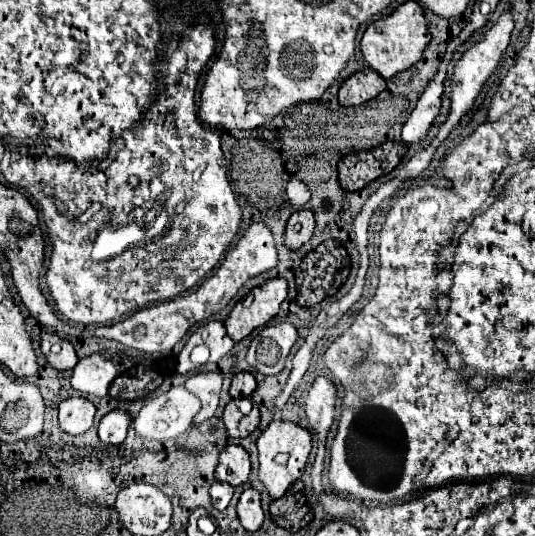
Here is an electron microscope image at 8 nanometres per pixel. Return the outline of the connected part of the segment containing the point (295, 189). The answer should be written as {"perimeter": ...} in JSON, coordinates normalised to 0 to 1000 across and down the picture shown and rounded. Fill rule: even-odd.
{"perimeter":[[[540,336],[540,343],[536,343],[536,369],[540,369],[544,381],[566,384],[578,373],[578,354],[559,336]]]}

